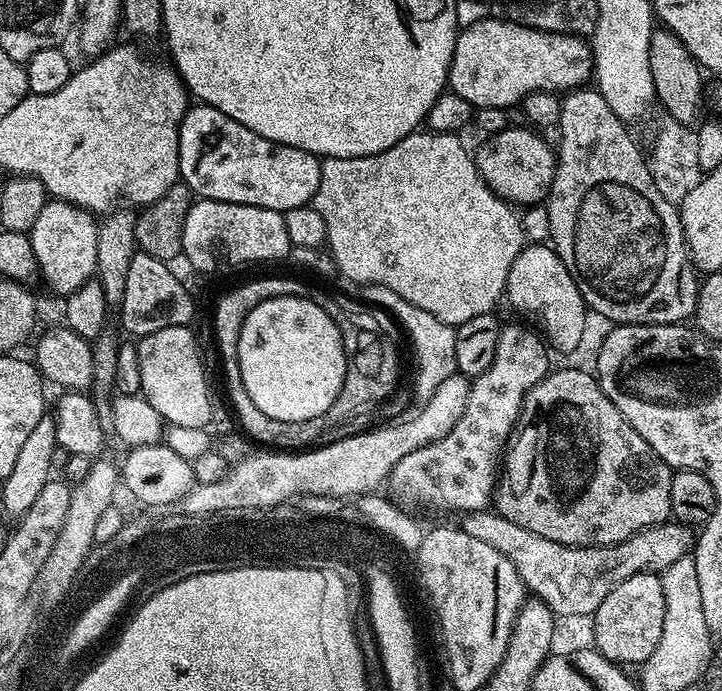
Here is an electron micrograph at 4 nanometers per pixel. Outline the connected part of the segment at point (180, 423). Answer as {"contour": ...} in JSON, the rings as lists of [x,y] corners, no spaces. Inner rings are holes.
{"contour":[[[191,327],[167,328],[143,337],[136,344],[136,353],[142,374],[140,392],[165,422],[180,428],[200,428],[213,419],[214,400],[208,393],[209,373]]]}

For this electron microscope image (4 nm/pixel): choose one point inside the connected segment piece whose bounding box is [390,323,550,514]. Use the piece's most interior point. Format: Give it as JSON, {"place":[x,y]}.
{"place":[459,473]}

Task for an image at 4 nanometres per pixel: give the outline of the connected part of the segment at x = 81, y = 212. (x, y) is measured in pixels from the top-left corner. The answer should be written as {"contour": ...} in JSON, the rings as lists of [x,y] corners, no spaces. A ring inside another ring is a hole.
{"contour":[[[55,198],[42,206],[42,214],[38,214],[38,222],[34,222],[30,237],[39,275],[42,278],[44,275],[50,291],[57,292],[60,298],[67,298],[95,277],[99,233],[97,217],[84,208]]]}

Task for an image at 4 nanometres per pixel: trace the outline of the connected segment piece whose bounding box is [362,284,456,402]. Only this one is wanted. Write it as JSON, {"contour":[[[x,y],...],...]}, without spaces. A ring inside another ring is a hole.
{"contour":[[[366,284],[363,285],[362,292],[370,303],[385,308],[408,331],[408,336],[412,339],[412,360],[416,363],[416,377],[412,384],[416,387],[416,396],[420,402],[428,401],[434,390],[438,390],[438,386],[442,386],[442,382],[446,382],[446,378],[456,372],[456,328],[434,318],[434,314],[406,302],[406,298],[394,294],[394,290],[386,286]]]}

